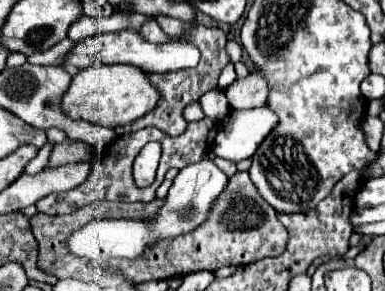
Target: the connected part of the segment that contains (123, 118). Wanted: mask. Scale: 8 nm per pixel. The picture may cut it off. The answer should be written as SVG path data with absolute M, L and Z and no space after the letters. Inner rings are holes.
M99 64L85 70L79 70L69 90L61 100L61 108L69 118L89 120L107 128L115 128L119 124L131 124L133 120L151 112L161 98L159 88L149 80L147 72L139 70L137 66L125 64Z

